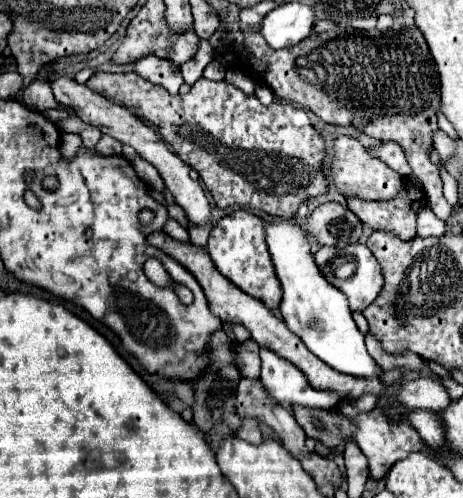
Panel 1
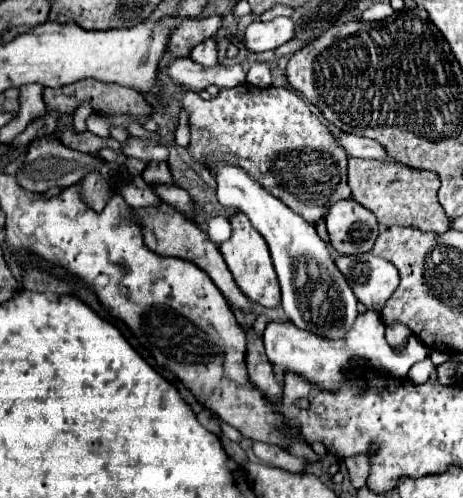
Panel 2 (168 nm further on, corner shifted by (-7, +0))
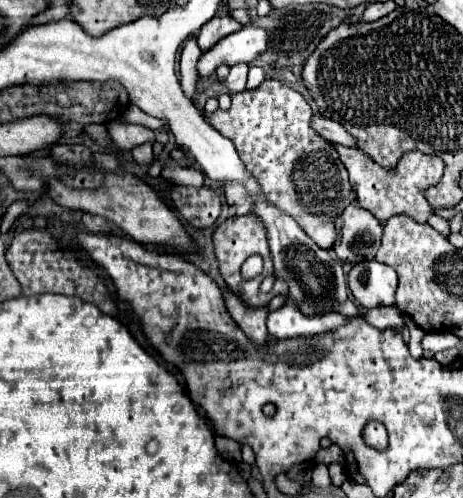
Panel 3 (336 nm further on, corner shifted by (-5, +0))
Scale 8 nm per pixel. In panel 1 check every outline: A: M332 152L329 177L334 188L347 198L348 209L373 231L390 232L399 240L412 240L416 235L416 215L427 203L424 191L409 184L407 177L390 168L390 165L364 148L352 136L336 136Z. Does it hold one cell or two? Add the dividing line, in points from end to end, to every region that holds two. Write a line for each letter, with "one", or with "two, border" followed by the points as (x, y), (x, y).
A: two, border (403, 177), (403, 188), (395, 198), (386, 202), (354, 196), (347, 199)

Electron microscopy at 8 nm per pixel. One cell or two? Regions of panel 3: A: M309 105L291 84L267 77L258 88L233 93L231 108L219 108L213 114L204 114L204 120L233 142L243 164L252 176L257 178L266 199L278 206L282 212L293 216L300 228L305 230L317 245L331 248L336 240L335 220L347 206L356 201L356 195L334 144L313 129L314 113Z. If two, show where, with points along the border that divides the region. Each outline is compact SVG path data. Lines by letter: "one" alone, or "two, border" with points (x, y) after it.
A: one

